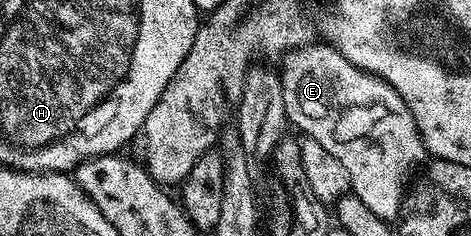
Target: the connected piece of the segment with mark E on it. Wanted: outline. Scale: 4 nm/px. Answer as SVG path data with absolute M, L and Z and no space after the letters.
M316 45L289 50L282 59L284 70L279 76L288 121L301 130L301 135L318 140L346 168L351 193L374 216L395 219L410 186L408 173L426 158L420 129L406 100L390 83L358 68L333 46Z

